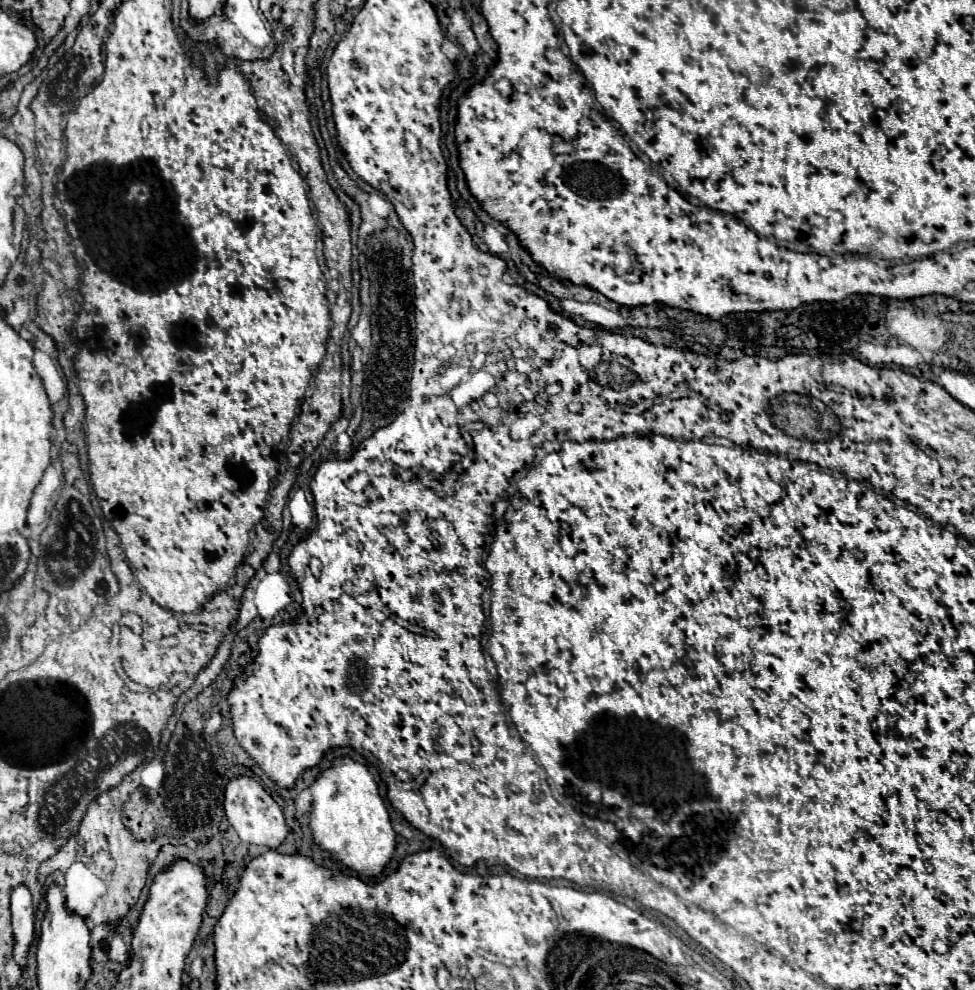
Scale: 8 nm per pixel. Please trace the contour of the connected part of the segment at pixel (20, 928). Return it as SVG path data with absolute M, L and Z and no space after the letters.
M18 884L10 898L12 928L14 928L14 960L18 966L26 966L28 946L34 940L34 908L32 896L26 884Z

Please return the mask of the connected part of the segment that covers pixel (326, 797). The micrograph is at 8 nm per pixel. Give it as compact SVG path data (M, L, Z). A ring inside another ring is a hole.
M350 756L334 758L330 768L320 772L310 790L314 798L310 828L316 844L332 852L338 862L356 870L358 874L378 876L394 854L396 834L392 830L386 802L380 796L378 782L368 772L368 768Z

